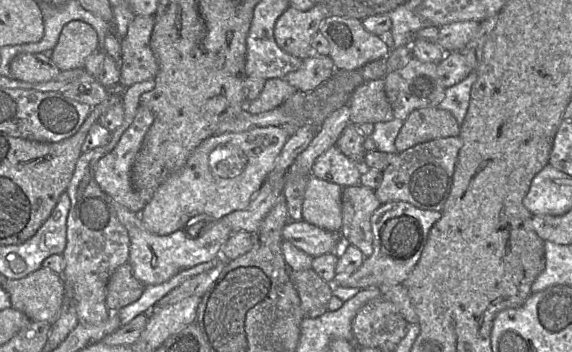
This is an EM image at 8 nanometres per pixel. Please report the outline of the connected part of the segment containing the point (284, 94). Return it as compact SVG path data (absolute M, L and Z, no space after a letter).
M285 78L268 79L260 95L253 101L247 102L245 109L251 114L271 111L282 106L296 92L298 92L297 89Z

